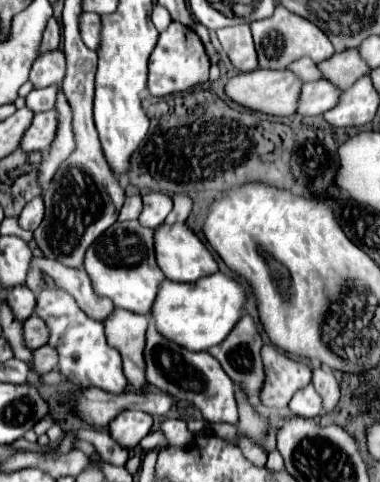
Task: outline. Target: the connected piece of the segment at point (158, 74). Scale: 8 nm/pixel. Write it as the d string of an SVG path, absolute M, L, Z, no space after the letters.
M170 23L168 29L160 33L160 39L150 55L146 87L148 87L150 95L154 95L154 97L166 97L172 93L180 93L194 85L206 83L208 69L210 69L210 61L208 61L208 55L204 51L200 37L182 23Z

